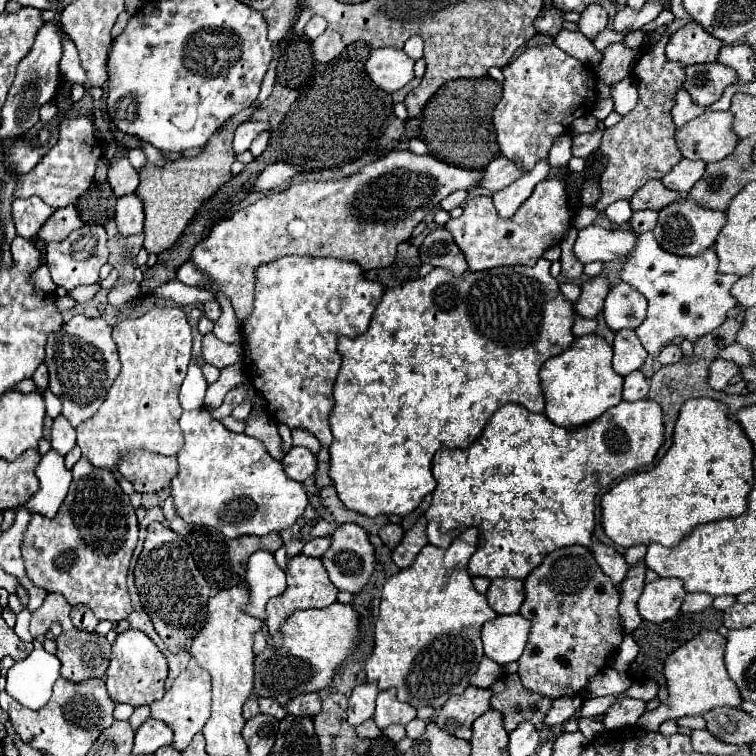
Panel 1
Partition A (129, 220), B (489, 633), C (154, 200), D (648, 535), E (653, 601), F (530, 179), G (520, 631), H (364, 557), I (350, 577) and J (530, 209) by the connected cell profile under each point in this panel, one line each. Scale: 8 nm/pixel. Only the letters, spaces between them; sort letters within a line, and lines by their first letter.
A
B G
C
D
E
F
H I
J

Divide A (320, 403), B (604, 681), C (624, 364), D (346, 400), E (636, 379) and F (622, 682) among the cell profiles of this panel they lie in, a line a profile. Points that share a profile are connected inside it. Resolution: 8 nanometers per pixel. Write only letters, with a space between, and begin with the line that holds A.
A
B F
C
D
E

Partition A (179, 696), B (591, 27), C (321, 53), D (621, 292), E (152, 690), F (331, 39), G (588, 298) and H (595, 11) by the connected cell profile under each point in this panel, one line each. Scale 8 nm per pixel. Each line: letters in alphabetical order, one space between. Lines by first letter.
A
B H
C F
D
E
G

